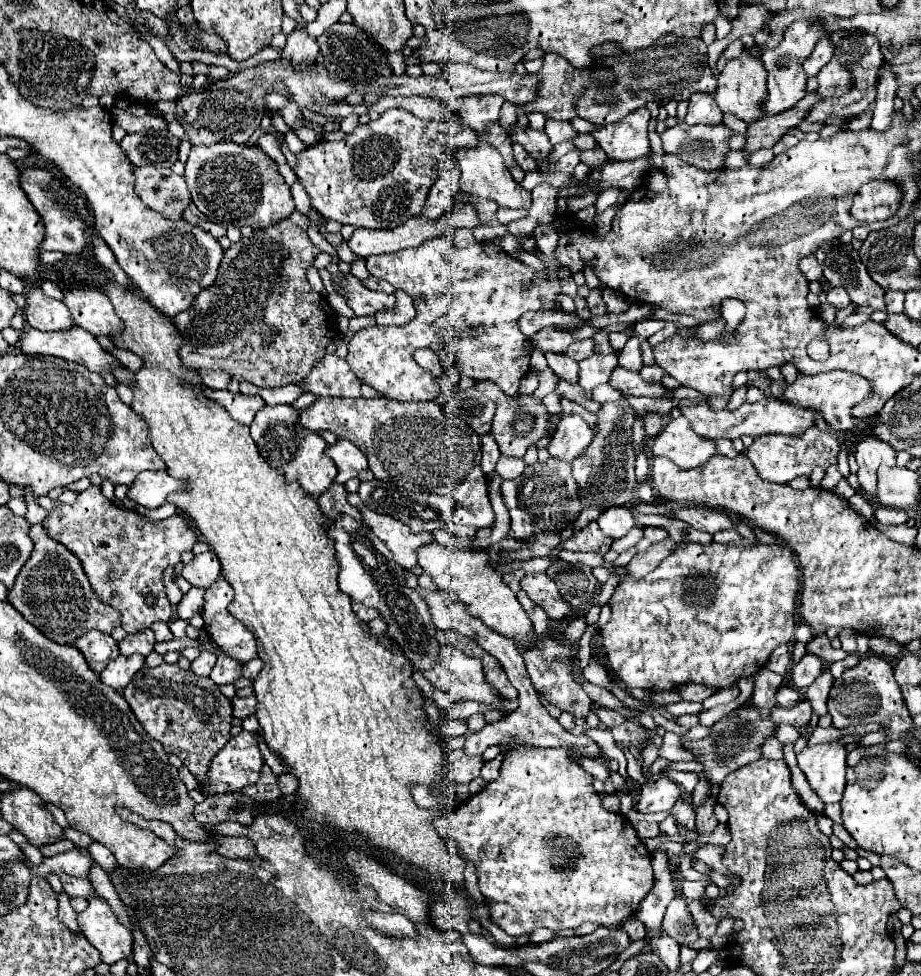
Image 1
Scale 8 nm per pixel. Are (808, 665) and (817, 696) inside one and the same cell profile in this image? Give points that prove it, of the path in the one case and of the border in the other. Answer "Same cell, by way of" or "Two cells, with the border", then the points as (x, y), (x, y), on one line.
Two cells, with the border (802, 693), (820, 677), (821, 672), (824, 670), (824, 665)

